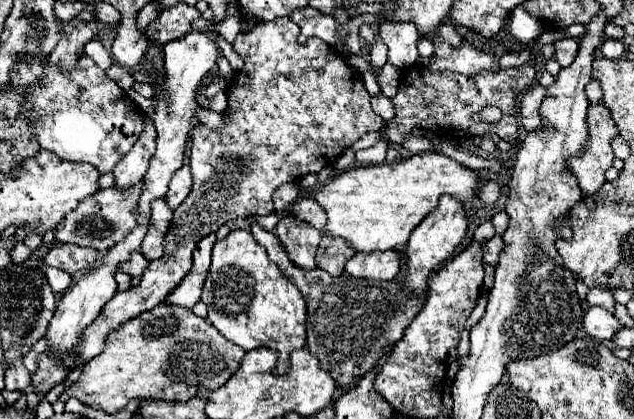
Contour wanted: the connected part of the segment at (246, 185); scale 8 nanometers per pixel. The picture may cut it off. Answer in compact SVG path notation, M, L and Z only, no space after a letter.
M290 18L272 20L270 24L262 22L256 24L252 32L244 32L236 36L234 50L242 56L244 66L240 72L234 74L228 86L228 108L224 112L224 128L218 134L216 130L208 128L206 124L196 124L192 130L192 146L190 146L190 172L192 172L192 190L188 198L174 210L170 228L164 236L164 256L160 260L150 262L148 270L142 274L142 282L126 292L116 292L114 298L102 308L100 316L82 332L80 342L76 344L76 362L74 366L66 366L58 356L58 350L44 350L38 356L38 370L32 374L32 388L38 400L46 396L54 386L66 382L68 374L80 366L90 362L98 352L102 352L102 340L106 340L106 332L118 328L122 320L130 320L130 316L138 316L158 304L170 294L170 288L176 288L186 272L192 268L192 252L204 236L216 232L220 226L230 224L236 218L248 218L254 214L266 216L274 212L272 206L272 192L282 186L284 182L294 182L308 172L320 172L324 166L332 164L334 152L336 158L352 146L358 138L366 132L380 130L384 120L380 116L378 124L374 112L370 108L370 94L362 84L362 74L354 70L342 54L326 44L324 40L310 36L302 38L300 26L294 24Z

